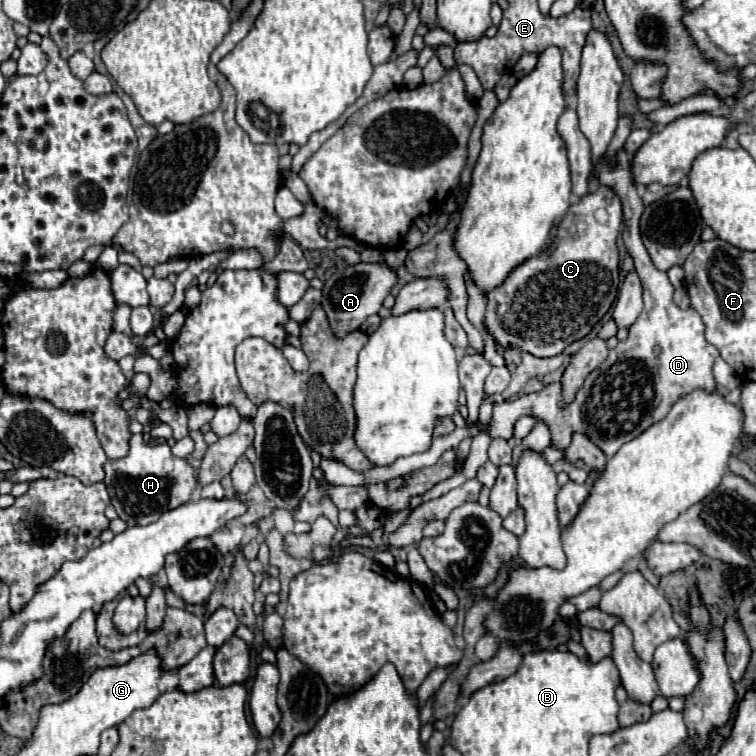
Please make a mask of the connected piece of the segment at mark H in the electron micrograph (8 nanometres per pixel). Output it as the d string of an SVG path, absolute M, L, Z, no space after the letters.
M132 435L130 451L126 457L116 461L106 461L106 479L110 499L120 519L132 525L148 525L156 521L162 513L180 507L190 499L190 493L196 487L196 469L190 467L184 459L178 459L170 453L170 447L164 445L146 445L142 435Z

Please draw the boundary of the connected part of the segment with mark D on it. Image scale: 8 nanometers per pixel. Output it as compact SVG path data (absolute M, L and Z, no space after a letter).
M624 151L618 153L618 165L614 169L608 169L606 161L602 161L596 181L598 181L598 187L604 187L604 185L610 187L622 201L622 213L624 213L622 237L624 237L628 253L634 259L636 273L644 287L644 309L642 309L640 317L636 319L636 323L630 327L628 339L620 341L612 349L610 357L584 379L574 401L566 403L566 405L560 403L564 391L562 391L562 383L556 381L556 383L544 385L542 391L528 393L518 399L506 399L502 403L494 403L494 413L492 413L490 423L486 423L486 425L482 425L480 421L466 423L464 427L452 431L450 435L436 437L428 451L400 457L400 459L396 459L396 463L392 463L388 467L376 467L376 469L370 469L368 473L356 473L334 459L322 459L320 469L328 483L332 483L332 485L378 483L378 481L394 479L396 475L406 475L410 471L430 467L438 461L438 457L446 449L456 449L460 441L464 441L466 437L476 437L482 431L486 431L492 439L502 437L506 441L512 441L514 423L522 415L532 415L536 421L544 423L550 429L552 447L556 447L556 449L568 447L574 433L584 433L592 439L592 443L596 443L596 447L600 447L604 451L606 457L612 457L624 445L624 441L636 439L650 425L664 419L666 413L670 411L670 407L680 397L688 395L694 389L714 391L716 383L712 377L712 363L714 363L718 351L714 345L710 345L704 339L704 323L702 323L700 315L692 307L680 309L674 303L674 287L668 281L668 275L664 271L656 269L650 261L650 255L640 239L640 229L638 229L644 205L632 183L630 159L626 157L626 153Z

